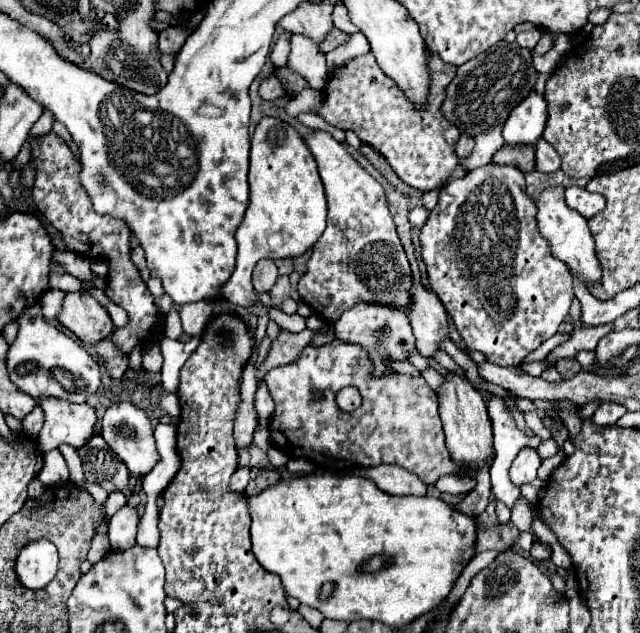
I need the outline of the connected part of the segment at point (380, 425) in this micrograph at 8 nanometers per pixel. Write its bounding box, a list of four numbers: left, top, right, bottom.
[266,339,456,485]

